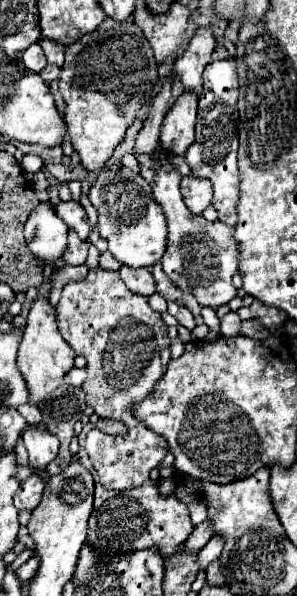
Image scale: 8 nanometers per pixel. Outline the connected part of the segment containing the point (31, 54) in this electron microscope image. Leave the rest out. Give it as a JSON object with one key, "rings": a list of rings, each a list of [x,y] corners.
{"rings":[[[32,44],[26,52],[24,52],[24,56],[22,56],[22,62],[24,62],[24,66],[30,70],[30,72],[34,72],[34,74],[40,74],[44,68],[46,68],[46,56],[44,56],[44,52],[42,52],[42,48],[38,46],[38,44]]]}

